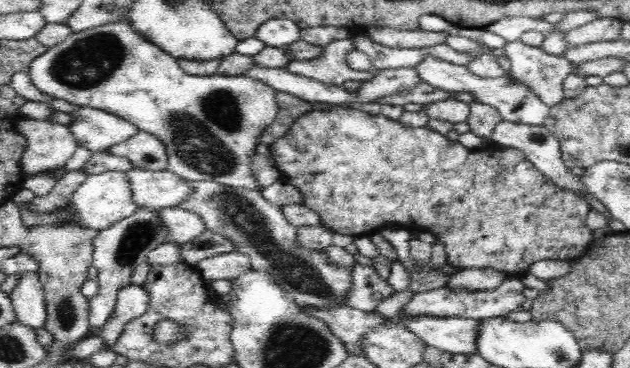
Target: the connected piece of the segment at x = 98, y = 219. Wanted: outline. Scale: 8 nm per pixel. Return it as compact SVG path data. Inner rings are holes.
M105 171L99 175L89 175L87 179L77 188L70 199L70 206L62 212L37 212L29 208L29 202L20 204L20 219L25 229L33 229L39 225L49 223L61 223L61 221L72 221L81 227L90 227L97 231L103 231L111 225L115 225L121 219L127 219L137 211L138 205L133 201L130 183L125 171Z

